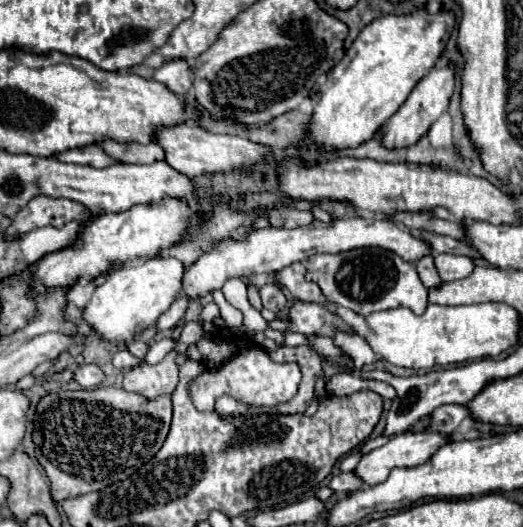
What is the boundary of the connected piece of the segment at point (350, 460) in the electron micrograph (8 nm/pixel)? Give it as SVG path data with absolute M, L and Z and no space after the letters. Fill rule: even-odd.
M353 450L351 454L347 454L347 456L341 460L341 470L343 470L343 472L355 470L355 468L357 468L357 464L359 464L359 460L361 460L363 456L365 456L365 454L363 454L361 450Z

